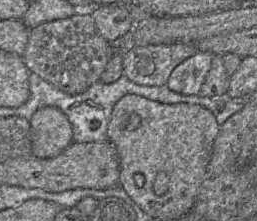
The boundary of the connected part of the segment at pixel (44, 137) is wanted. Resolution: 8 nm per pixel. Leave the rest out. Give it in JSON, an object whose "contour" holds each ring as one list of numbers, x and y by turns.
{"contour":[[58,108,38,109,30,120,32,155,47,159,59,155,73,142,72,126]]}

